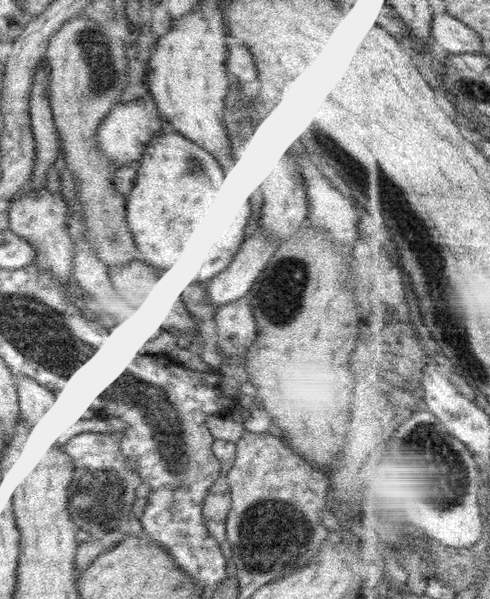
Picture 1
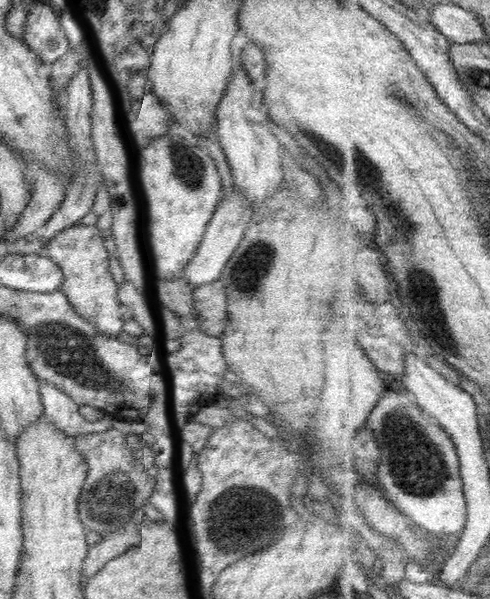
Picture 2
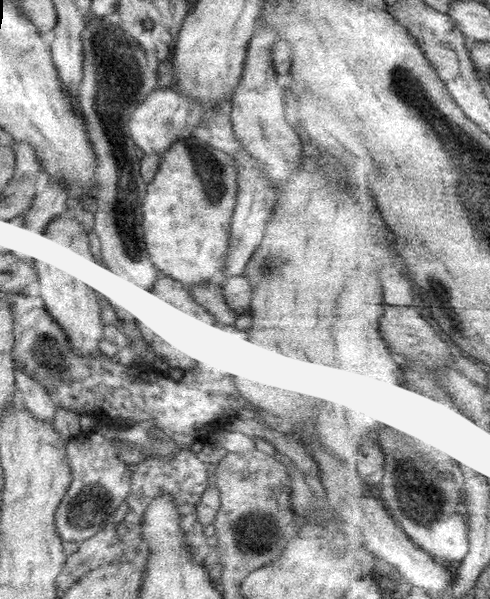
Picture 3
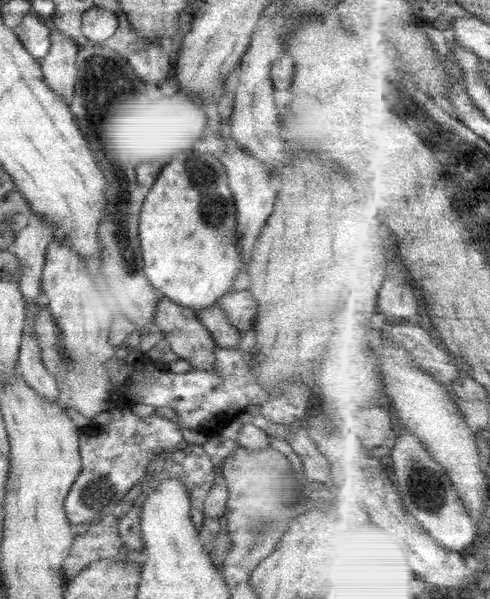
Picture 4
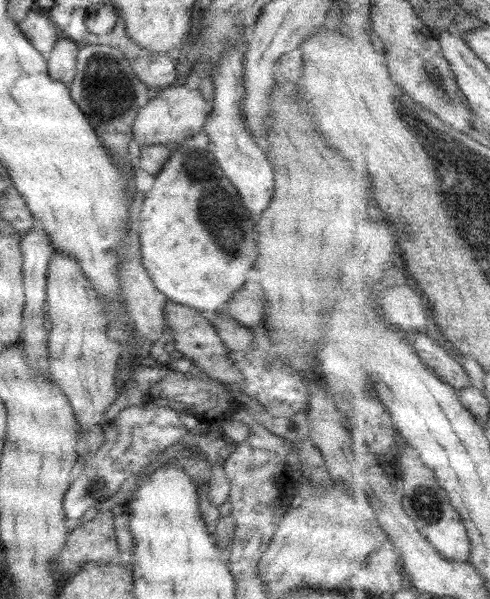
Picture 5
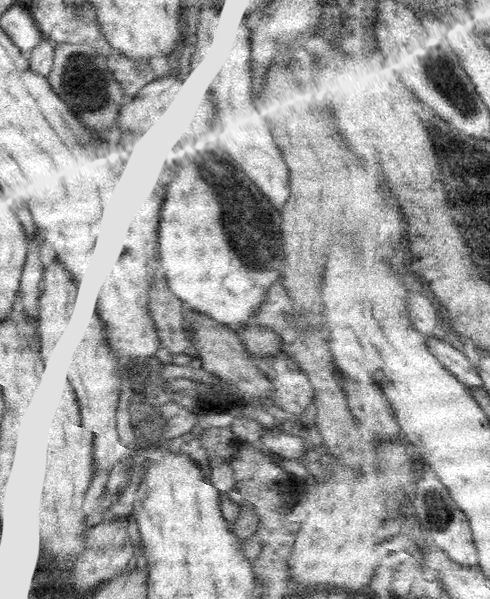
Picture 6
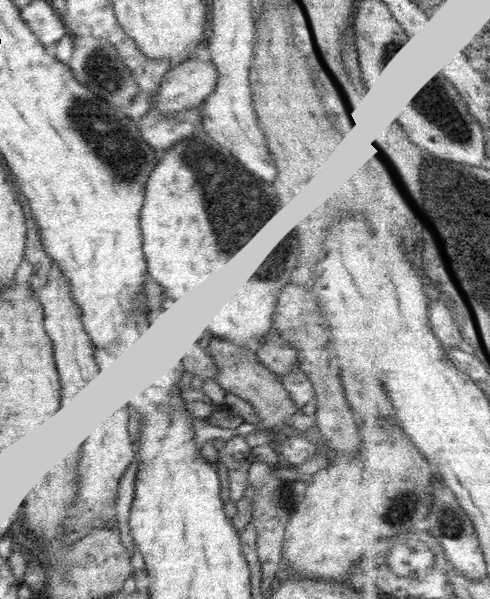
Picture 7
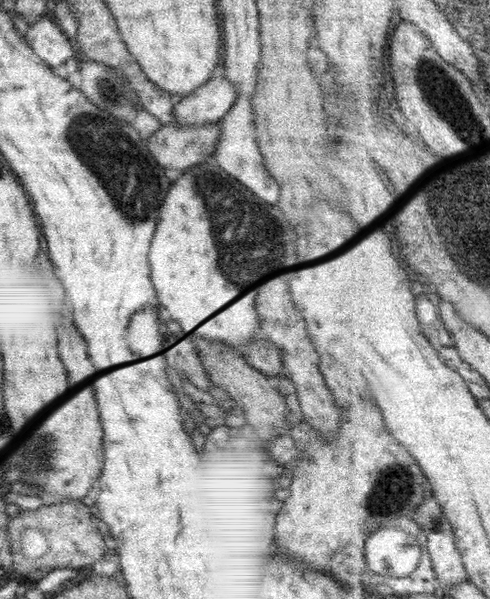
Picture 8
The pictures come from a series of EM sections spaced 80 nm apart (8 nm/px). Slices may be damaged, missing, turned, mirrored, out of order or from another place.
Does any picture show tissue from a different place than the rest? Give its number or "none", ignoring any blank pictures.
none

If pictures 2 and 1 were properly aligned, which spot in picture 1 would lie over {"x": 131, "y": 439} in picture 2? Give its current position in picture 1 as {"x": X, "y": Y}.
{"x": 125, "y": 438}

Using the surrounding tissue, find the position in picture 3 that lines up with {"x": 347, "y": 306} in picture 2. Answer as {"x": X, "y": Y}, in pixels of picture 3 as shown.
{"x": 362, "y": 305}

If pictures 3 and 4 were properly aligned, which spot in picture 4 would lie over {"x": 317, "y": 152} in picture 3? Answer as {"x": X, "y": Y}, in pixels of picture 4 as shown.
{"x": 312, "y": 167}

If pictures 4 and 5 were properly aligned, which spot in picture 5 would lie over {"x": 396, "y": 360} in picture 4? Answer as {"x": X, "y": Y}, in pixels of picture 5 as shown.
{"x": 396, "y": 365}

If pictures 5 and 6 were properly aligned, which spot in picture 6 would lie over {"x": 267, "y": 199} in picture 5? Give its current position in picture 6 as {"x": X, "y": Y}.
{"x": 285, "y": 200}

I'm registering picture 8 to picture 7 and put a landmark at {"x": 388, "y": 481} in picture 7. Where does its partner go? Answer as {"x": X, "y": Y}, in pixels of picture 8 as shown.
{"x": 373, "y": 477}

